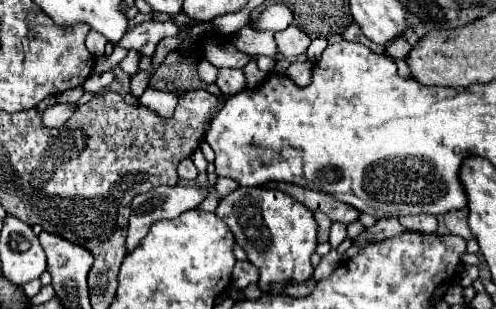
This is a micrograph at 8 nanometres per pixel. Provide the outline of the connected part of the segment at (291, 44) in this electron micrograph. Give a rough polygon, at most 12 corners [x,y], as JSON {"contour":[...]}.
{"contour":[[298,27],[276,33],[280,55],[306,53],[310,37]]}

